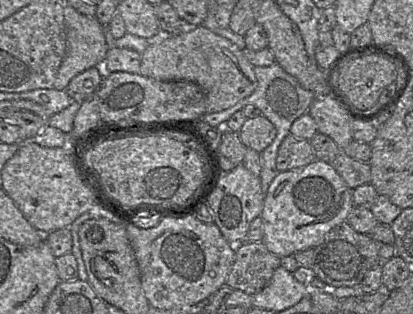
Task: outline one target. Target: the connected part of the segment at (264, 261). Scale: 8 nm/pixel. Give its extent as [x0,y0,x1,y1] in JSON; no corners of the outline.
[226,242,280,295]

